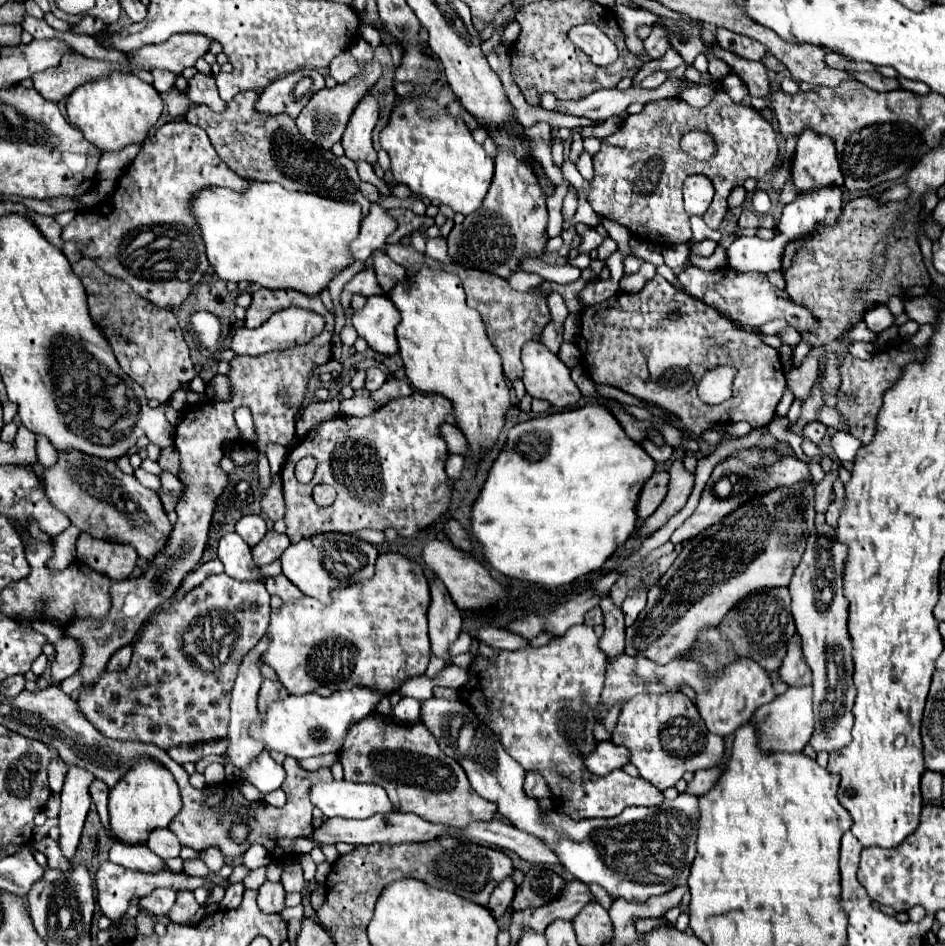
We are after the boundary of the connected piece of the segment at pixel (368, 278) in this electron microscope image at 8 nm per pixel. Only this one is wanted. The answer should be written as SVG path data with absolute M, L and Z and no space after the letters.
M372 268L368 270L362 270L358 272L342 290L342 306L346 308L350 304L350 296L358 292L358 294L364 294L364 296L372 296L372 294L384 294L384 288L378 284L376 280L376 274Z

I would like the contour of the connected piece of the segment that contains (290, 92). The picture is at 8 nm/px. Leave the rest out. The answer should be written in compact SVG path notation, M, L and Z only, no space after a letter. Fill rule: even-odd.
M308 68L296 70L296 72L280 78L280 80L276 80L276 82L272 82L272 84L260 94L260 98L258 98L258 102L256 102L256 110L266 112L266 114L280 114L280 112L284 112L284 114L290 114L292 118L296 118L298 112L304 108L306 100L308 100L314 92L322 90L324 86L326 86L326 84L324 84L324 76L322 76L320 72L308 70ZM306 76L312 78L314 84L312 84L310 92L308 92L302 100L296 100L296 98L294 98L294 88L296 88L296 84L298 84L302 78L306 78Z

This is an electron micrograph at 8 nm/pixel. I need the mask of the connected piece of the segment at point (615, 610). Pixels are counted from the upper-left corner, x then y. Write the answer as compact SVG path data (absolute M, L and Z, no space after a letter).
M602 596L600 608L604 614L604 636L600 638L600 648L610 658L624 652L624 616L610 596Z

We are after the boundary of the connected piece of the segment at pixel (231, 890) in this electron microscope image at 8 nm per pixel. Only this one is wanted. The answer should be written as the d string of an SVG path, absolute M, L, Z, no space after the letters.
M238 882L238 884L230 884L226 888L226 894L224 894L224 900L219 904L221 910L232 910L240 906L242 902L242 894L244 894L245 886L244 882Z

